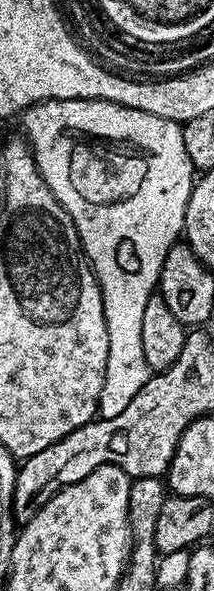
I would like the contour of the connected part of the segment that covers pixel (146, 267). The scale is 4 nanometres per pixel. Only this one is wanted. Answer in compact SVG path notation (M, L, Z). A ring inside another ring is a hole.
M44 100L40 104L33 104L21 113L21 120L23 126L26 127L25 139L29 140L34 150L36 166L44 180L48 182L52 194L56 194L60 206L68 210L78 231L82 251L86 253L86 258L90 262L90 267L94 269L94 276L102 291L104 322L108 326L108 366L104 370L104 390L140 390L144 387L144 382L148 382L152 375L152 370L147 360L144 359L144 341L140 338L140 333L144 331L144 310L148 307L148 298L156 295L160 266L164 266L164 258L168 258L168 250L172 250L172 246L179 243L183 235L188 202L196 179L194 163L192 158L188 158L188 149L184 147L182 124L168 118L156 118L156 114L148 114L144 110L132 110L107 100Z

